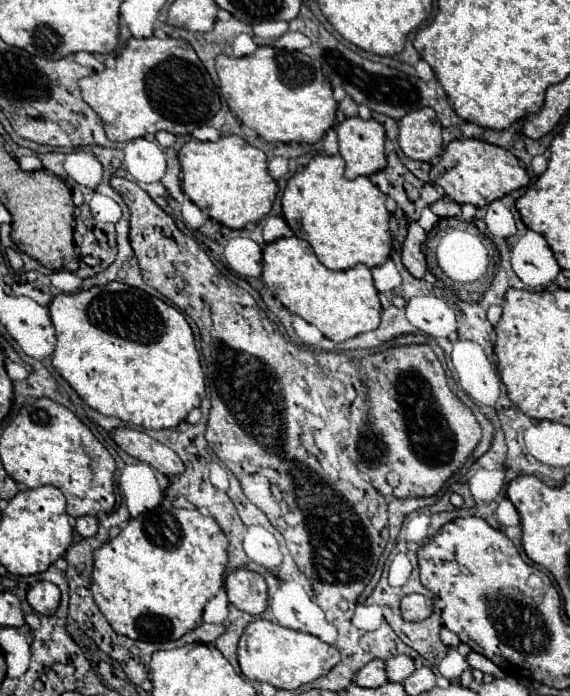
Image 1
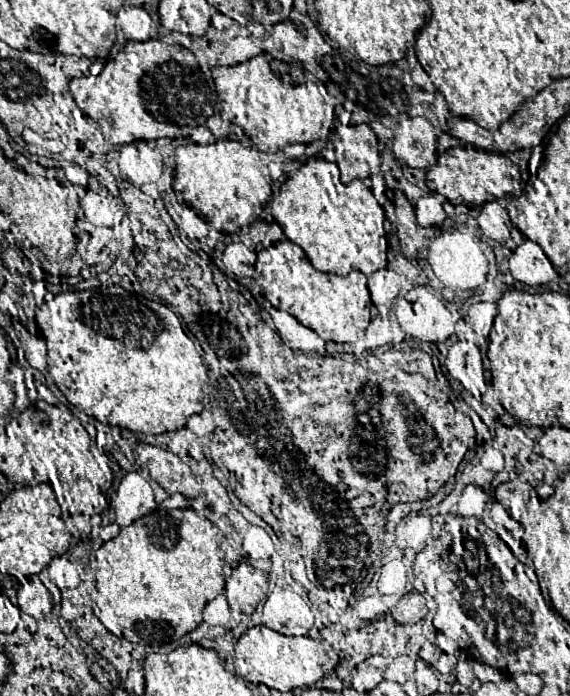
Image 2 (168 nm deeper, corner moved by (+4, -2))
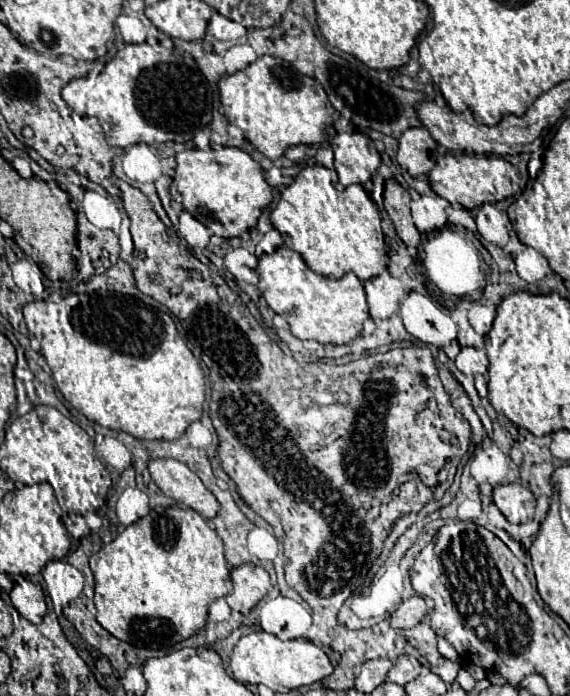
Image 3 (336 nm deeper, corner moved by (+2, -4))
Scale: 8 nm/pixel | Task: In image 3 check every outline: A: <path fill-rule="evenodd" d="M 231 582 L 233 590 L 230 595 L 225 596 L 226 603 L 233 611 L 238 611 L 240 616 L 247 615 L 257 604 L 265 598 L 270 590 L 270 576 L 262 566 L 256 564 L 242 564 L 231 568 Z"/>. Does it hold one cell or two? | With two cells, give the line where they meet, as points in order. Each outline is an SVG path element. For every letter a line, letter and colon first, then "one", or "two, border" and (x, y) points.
A: one

